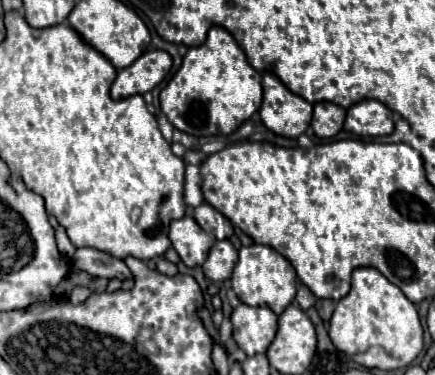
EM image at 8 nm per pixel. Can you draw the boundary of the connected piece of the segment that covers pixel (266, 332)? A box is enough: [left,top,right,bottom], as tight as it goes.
[233,304,277,356]

